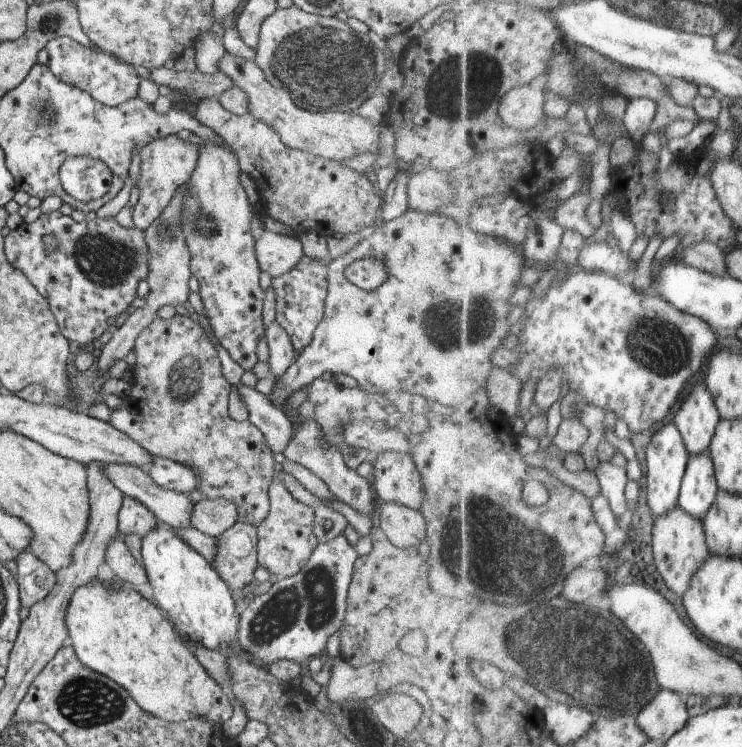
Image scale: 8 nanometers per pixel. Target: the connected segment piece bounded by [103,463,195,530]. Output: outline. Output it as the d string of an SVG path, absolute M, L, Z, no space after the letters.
M107 464L103 466L103 472L107 474L107 478L113 482L115 488L124 496L135 498L139 504L143 504L149 512L156 518L157 521L167 524L171 529L185 530L191 527L191 510L195 503L191 501L187 493L173 492L173 490L165 490L159 488L146 472L140 468L129 466L129 464Z

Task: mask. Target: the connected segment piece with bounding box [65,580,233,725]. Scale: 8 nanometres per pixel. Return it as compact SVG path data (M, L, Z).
M95 580L76 588L69 598L65 626L77 660L124 688L141 710L167 722L204 718L222 725L229 720L233 697L211 680L163 612L130 586L115 592Z

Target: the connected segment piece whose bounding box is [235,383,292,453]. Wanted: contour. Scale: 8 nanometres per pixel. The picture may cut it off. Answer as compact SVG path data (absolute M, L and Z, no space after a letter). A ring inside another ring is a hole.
M241 383L235 385L235 388L247 408L247 421L263 435L264 445L272 453L283 452L291 438L292 422L282 410L271 404L266 395Z

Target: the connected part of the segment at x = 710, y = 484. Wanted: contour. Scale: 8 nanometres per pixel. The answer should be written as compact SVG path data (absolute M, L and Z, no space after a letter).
M710 452L697 456L690 454L678 506L691 512L691 516L704 520L714 507L719 492L718 477Z

